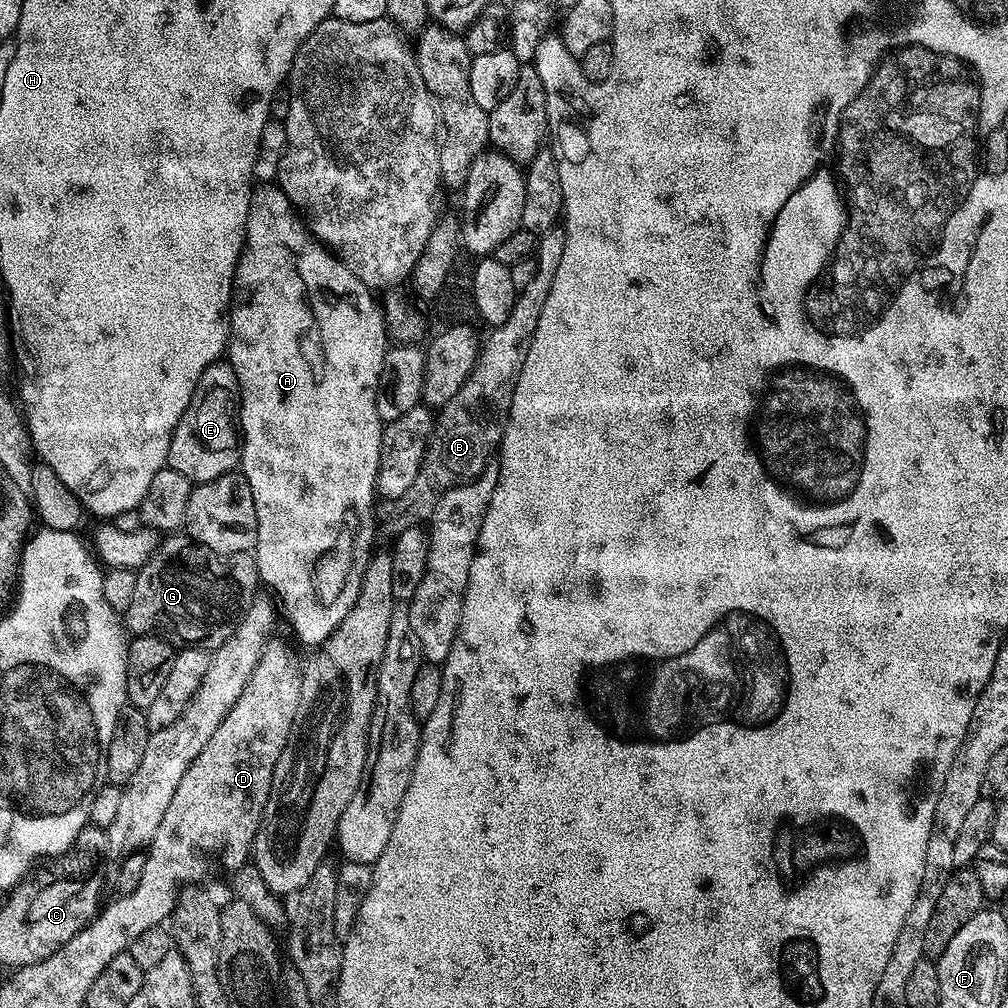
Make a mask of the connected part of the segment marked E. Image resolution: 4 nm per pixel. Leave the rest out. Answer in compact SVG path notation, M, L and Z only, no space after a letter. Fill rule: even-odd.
M217 362L206 366L198 378L198 386L190 398L190 406L182 414L174 434L170 438L167 467L178 470L193 485L205 484L219 476L225 476L233 471L240 463L241 433L238 431L238 397L240 387L234 370L226 362Z

